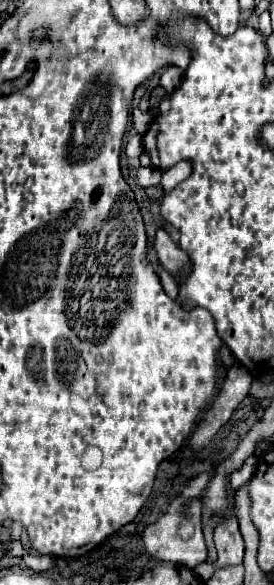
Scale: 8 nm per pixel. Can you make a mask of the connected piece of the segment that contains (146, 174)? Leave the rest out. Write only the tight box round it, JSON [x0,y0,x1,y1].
[137,166,161,186]

